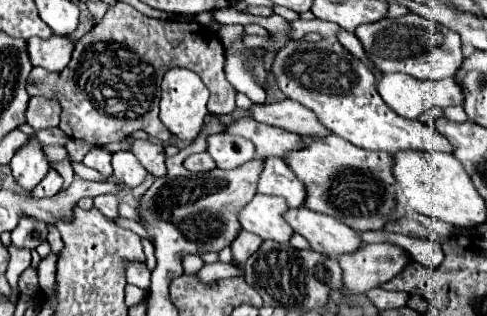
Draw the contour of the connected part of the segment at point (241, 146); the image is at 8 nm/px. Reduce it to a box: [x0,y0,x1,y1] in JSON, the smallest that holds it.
[206,133,256,169]

